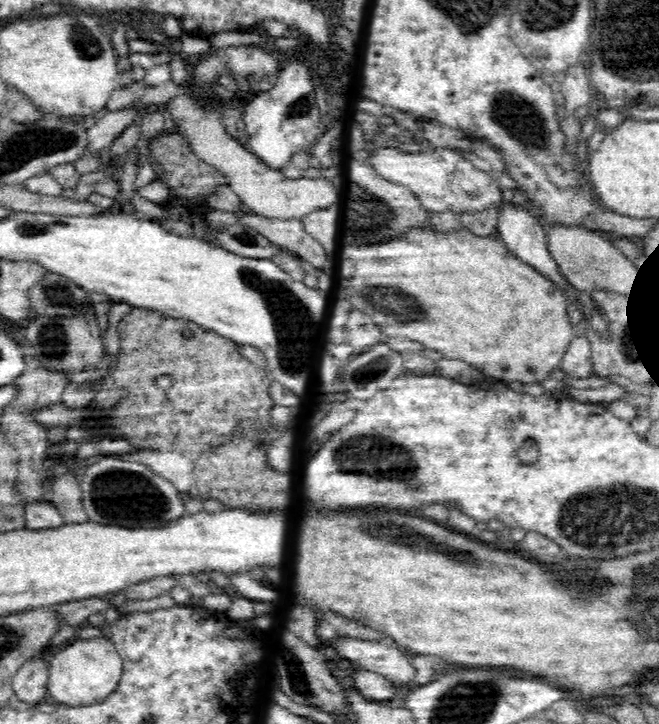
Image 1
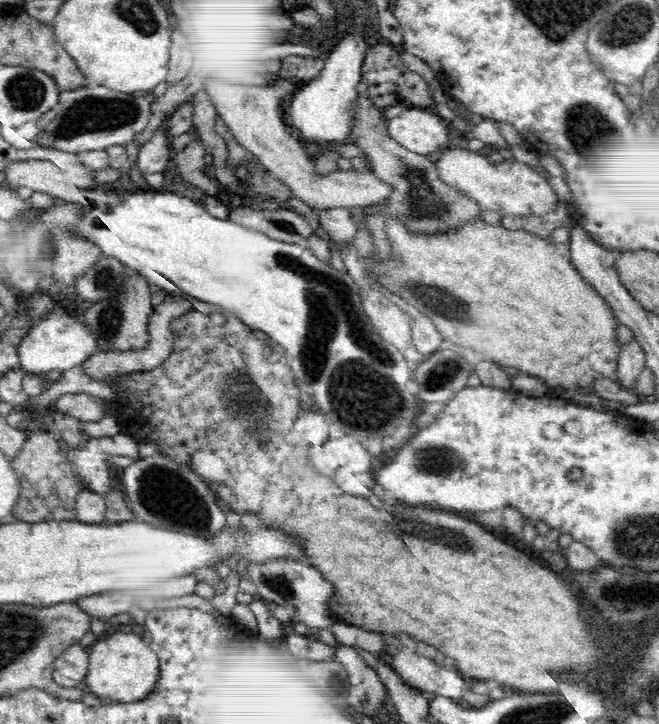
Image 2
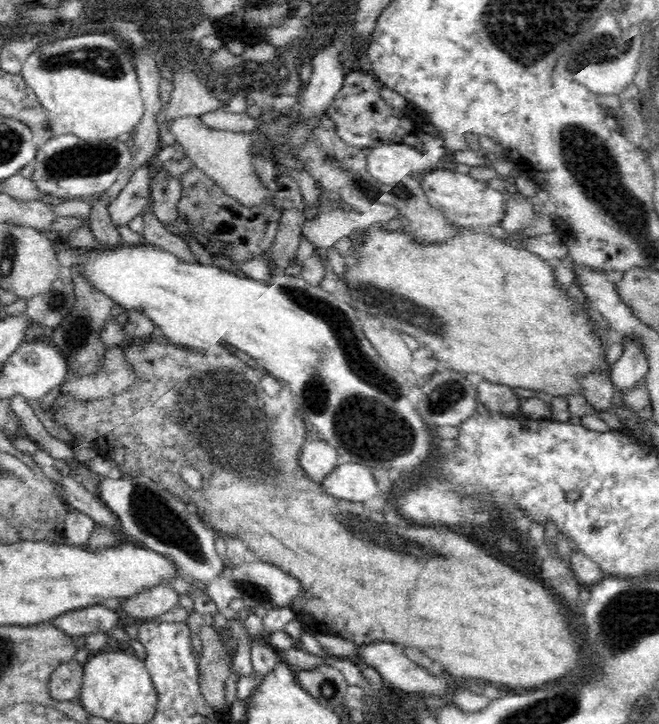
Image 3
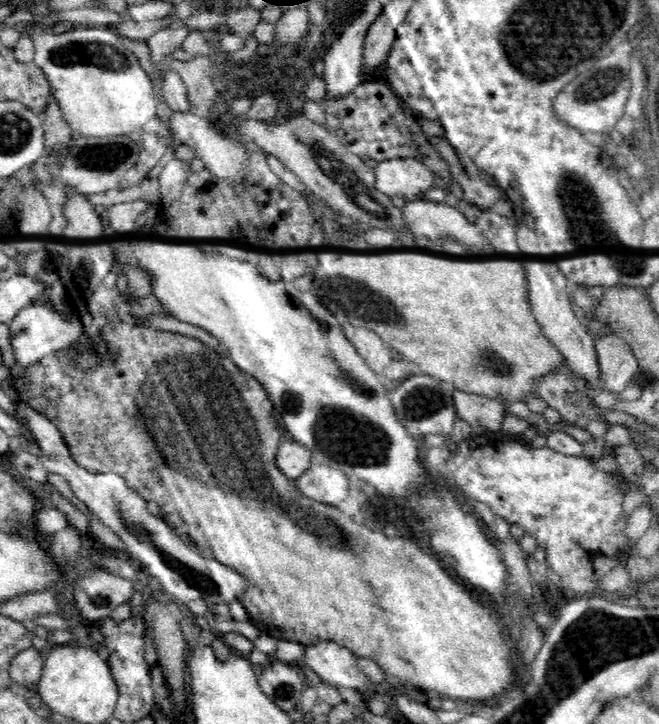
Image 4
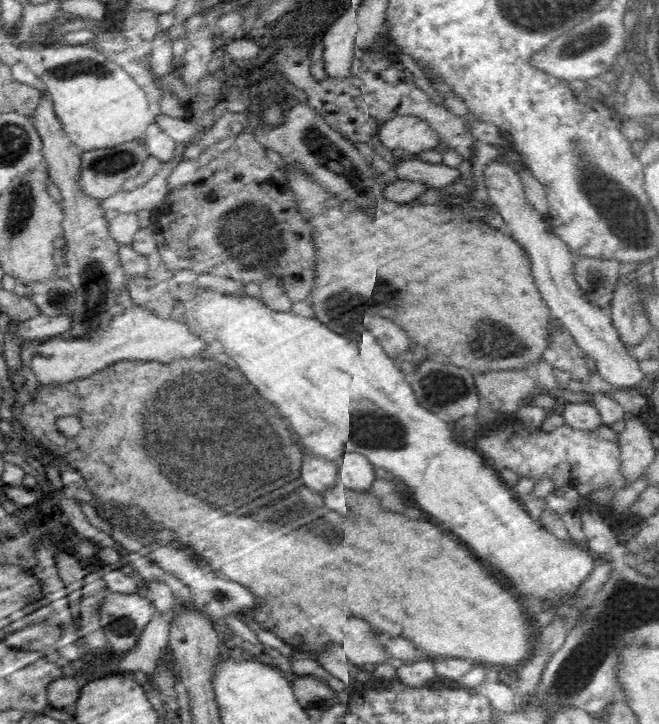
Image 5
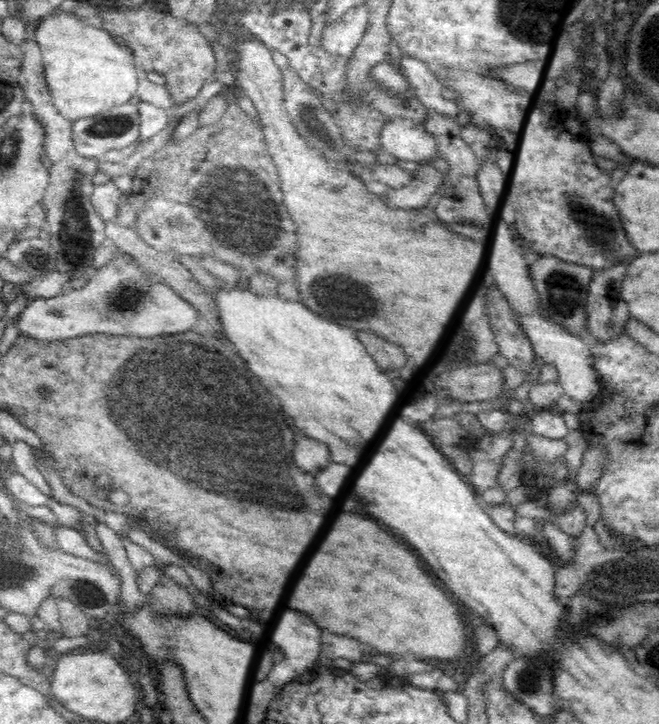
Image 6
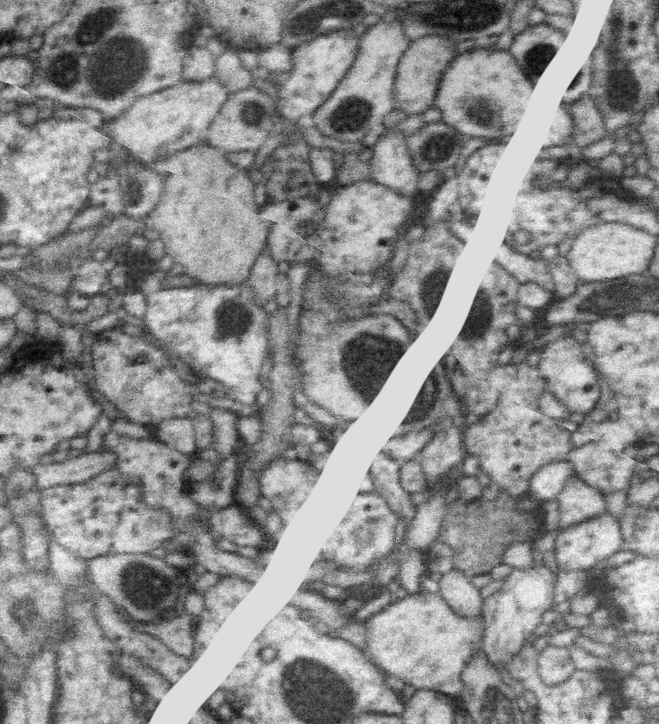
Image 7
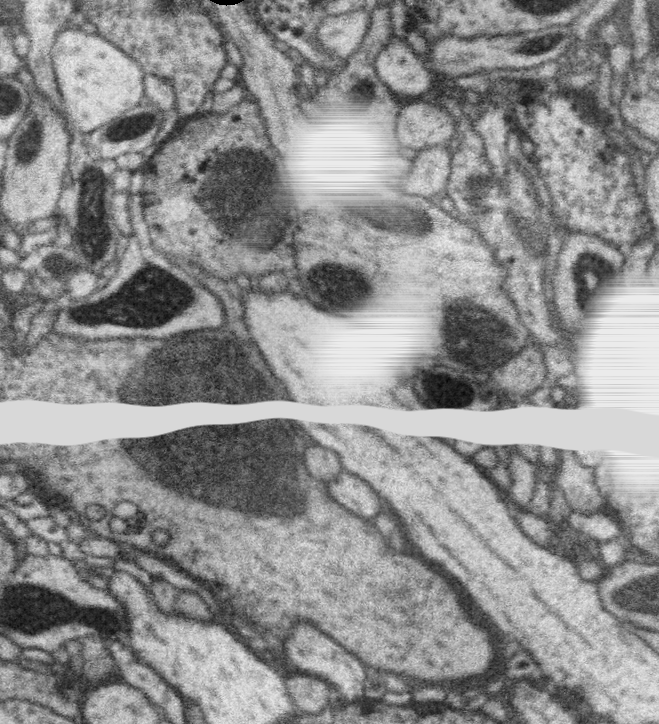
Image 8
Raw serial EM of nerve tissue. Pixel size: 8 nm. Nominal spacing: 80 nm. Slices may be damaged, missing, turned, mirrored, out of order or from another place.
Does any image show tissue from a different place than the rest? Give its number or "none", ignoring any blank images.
7

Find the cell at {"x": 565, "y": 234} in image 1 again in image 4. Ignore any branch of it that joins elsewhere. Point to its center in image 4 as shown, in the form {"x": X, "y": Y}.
{"x": 629, "y": 312}

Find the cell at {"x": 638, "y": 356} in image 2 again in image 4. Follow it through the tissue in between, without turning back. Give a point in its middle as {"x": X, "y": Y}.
{"x": 618, "y": 366}

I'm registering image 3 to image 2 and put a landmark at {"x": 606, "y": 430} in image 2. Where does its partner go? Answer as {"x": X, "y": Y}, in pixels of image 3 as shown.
{"x": 609, "y": 447}

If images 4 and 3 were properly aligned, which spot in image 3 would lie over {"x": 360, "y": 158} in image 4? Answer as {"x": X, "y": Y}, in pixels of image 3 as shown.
{"x": 353, "y": 144}

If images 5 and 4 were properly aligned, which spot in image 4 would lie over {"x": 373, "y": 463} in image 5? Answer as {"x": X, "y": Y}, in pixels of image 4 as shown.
{"x": 351, "y": 477}

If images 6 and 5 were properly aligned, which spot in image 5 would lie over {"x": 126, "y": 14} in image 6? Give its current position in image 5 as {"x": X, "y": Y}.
{"x": 134, "y": 45}

